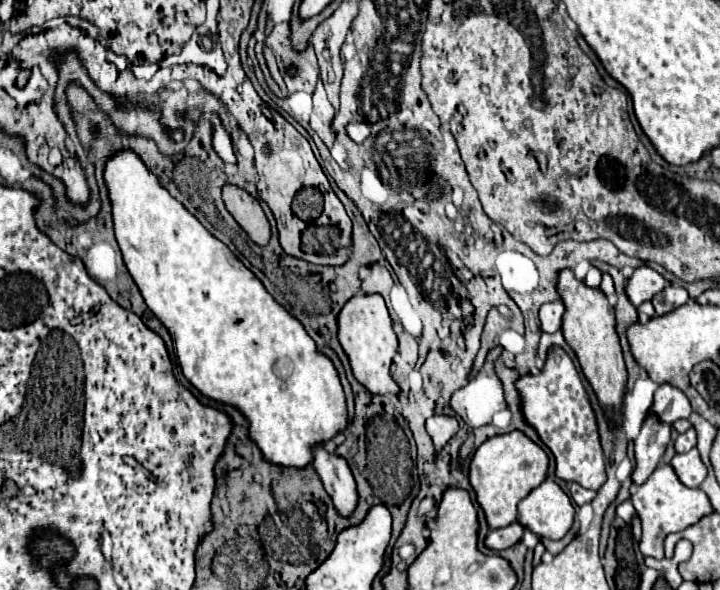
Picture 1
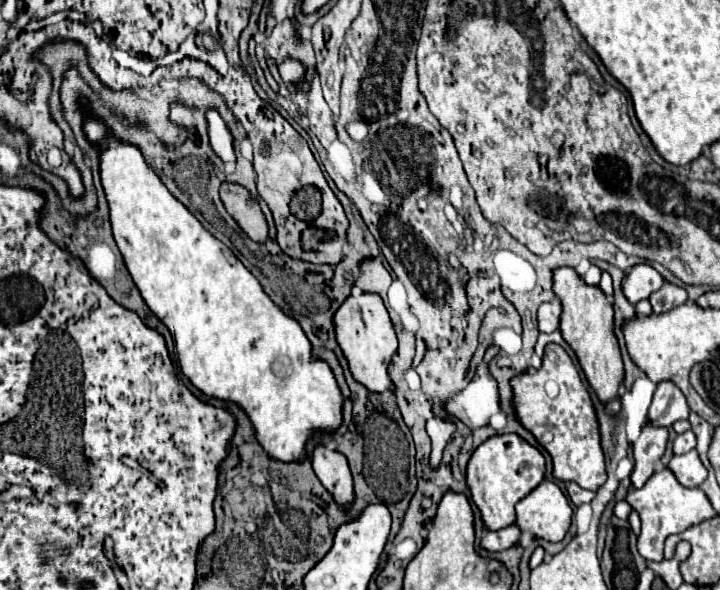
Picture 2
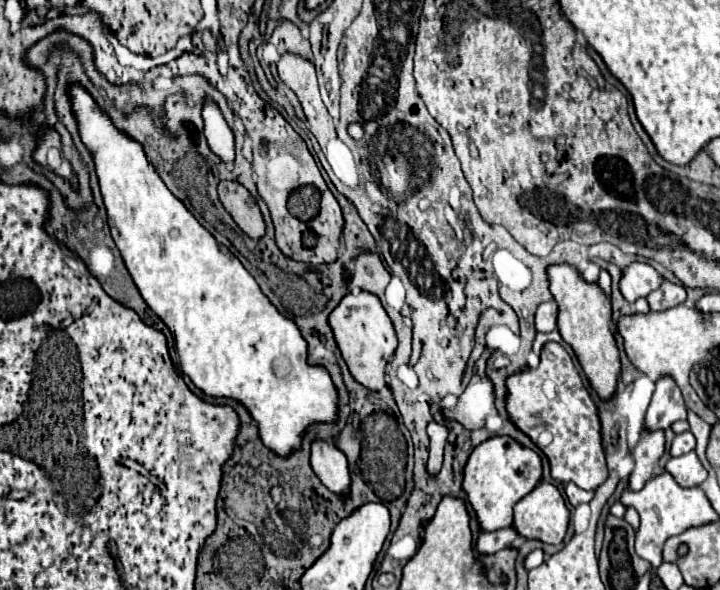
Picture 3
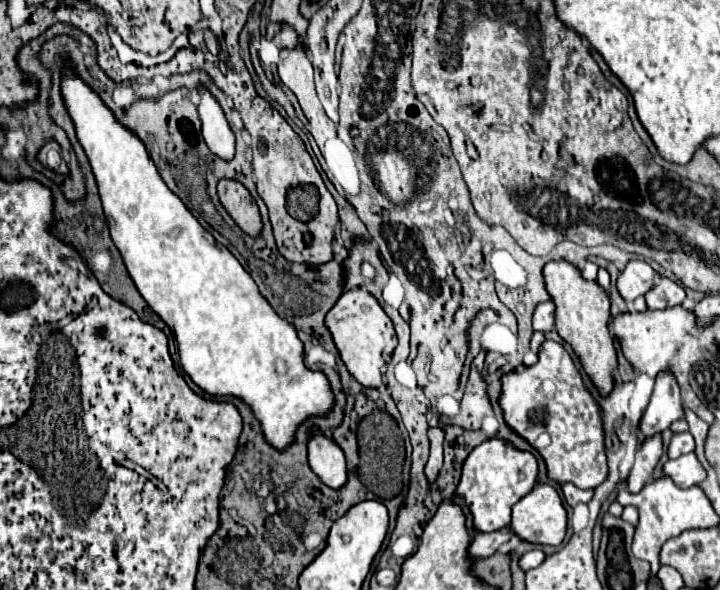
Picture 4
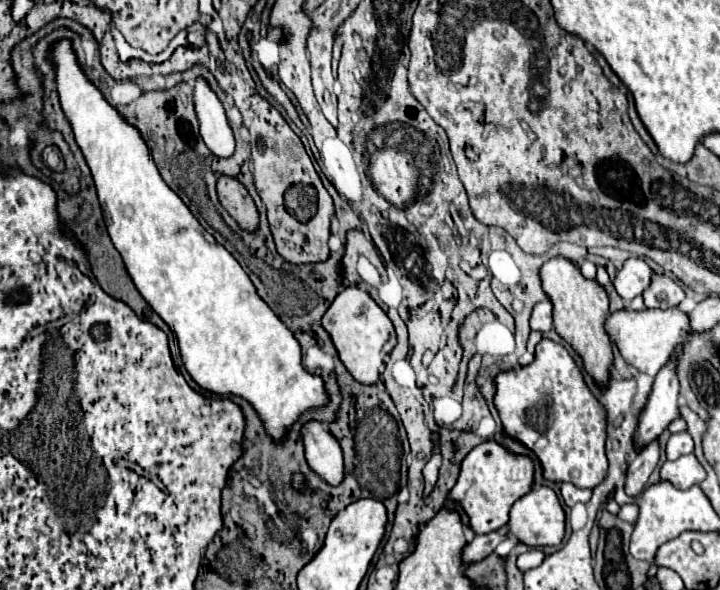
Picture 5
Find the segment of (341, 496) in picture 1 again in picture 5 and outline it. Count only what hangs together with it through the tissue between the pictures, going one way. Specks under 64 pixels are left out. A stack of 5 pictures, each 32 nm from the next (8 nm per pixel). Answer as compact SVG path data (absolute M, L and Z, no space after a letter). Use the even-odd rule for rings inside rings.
M308 422L302 428L302 434L308 466L324 482L338 486L344 480L344 456L336 438L320 422Z

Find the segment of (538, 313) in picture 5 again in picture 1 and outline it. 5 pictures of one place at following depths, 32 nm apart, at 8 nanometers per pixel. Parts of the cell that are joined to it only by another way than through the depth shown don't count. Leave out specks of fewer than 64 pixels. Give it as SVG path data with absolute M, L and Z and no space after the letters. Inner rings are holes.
M562 300L548 302L540 308L540 322L542 322L542 332L556 332L562 328L562 316L564 316L564 304Z

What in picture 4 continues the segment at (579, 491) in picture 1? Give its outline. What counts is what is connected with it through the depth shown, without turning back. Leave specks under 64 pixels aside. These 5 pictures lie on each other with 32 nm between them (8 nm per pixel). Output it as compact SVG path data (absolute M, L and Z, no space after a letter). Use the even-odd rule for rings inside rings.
M564 484L562 486L562 492L564 492L564 498L566 498L566 502L570 506L576 506L580 502L590 502L590 498L594 496L592 490L580 490L574 484Z

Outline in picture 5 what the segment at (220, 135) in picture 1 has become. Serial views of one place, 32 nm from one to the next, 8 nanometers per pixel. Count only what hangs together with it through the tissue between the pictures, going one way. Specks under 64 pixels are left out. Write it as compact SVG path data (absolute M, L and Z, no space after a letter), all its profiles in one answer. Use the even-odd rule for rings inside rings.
M206 80L194 82L194 106L200 120L200 134L212 154L228 158L234 152L234 134L226 120L218 96L210 90Z

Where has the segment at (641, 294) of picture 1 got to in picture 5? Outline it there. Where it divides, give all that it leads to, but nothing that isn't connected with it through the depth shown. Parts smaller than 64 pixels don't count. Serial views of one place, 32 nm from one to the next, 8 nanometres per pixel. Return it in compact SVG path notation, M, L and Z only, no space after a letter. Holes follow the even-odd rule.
M630 258L618 270L614 286L624 302L632 302L636 296L644 292L644 288L648 288L652 276L652 268L642 258Z

